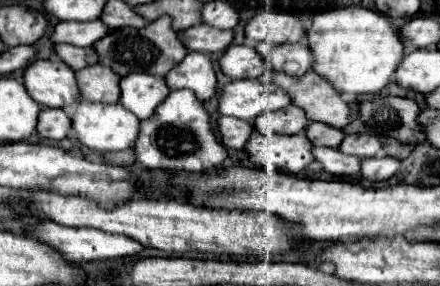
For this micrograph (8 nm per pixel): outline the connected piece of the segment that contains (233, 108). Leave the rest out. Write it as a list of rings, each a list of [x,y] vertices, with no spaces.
[[[234,80],[222,88],[218,100],[218,114],[252,122],[264,110],[268,110],[268,102],[270,110],[282,110],[292,104],[290,96],[276,86],[268,88],[258,80]]]

